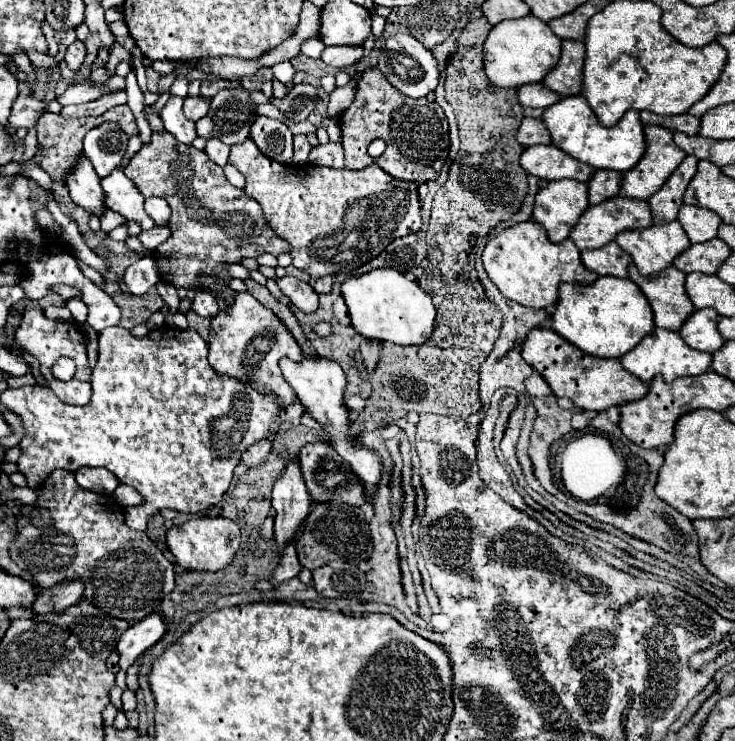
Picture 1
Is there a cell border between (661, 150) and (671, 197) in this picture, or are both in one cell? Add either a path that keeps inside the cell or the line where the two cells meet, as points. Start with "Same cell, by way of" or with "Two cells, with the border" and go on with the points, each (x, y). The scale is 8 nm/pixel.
Two cells, with the border (647, 201), (655, 192), (658, 192), (663, 187), (669, 176), (675, 172), (677, 166), (688, 155)

